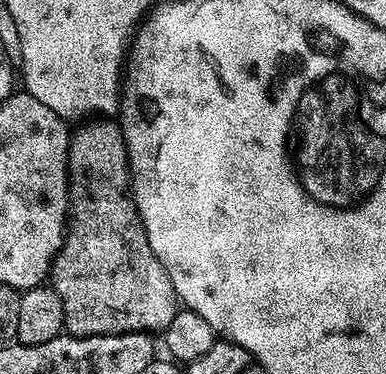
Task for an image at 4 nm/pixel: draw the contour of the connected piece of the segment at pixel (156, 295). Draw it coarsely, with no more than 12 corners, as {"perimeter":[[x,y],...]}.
{"perimeter":[[120,123],[67,153],[49,282],[68,335],[162,332],[175,289],[135,206]]}

